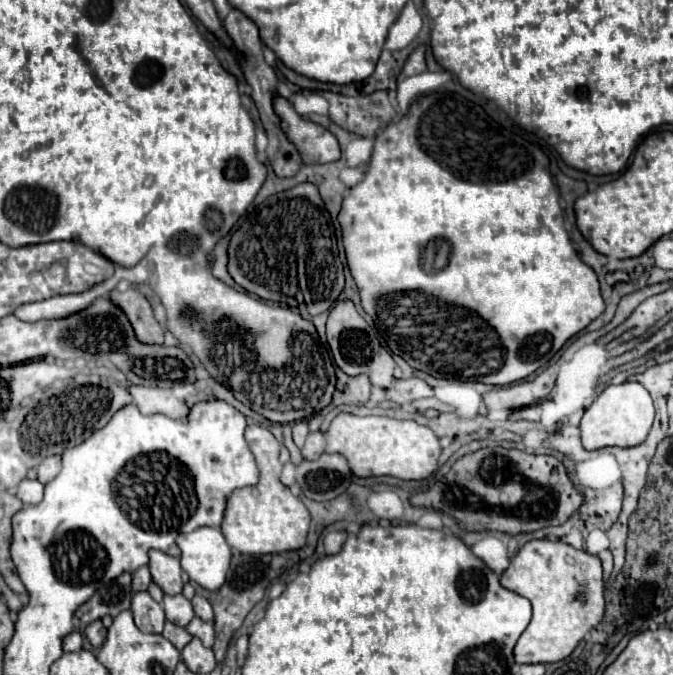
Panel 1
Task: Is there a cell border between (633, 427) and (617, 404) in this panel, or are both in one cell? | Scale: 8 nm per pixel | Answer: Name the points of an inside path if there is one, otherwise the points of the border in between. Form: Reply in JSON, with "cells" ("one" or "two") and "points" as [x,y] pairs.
{"cells":"one","points":[[619,419]]}

